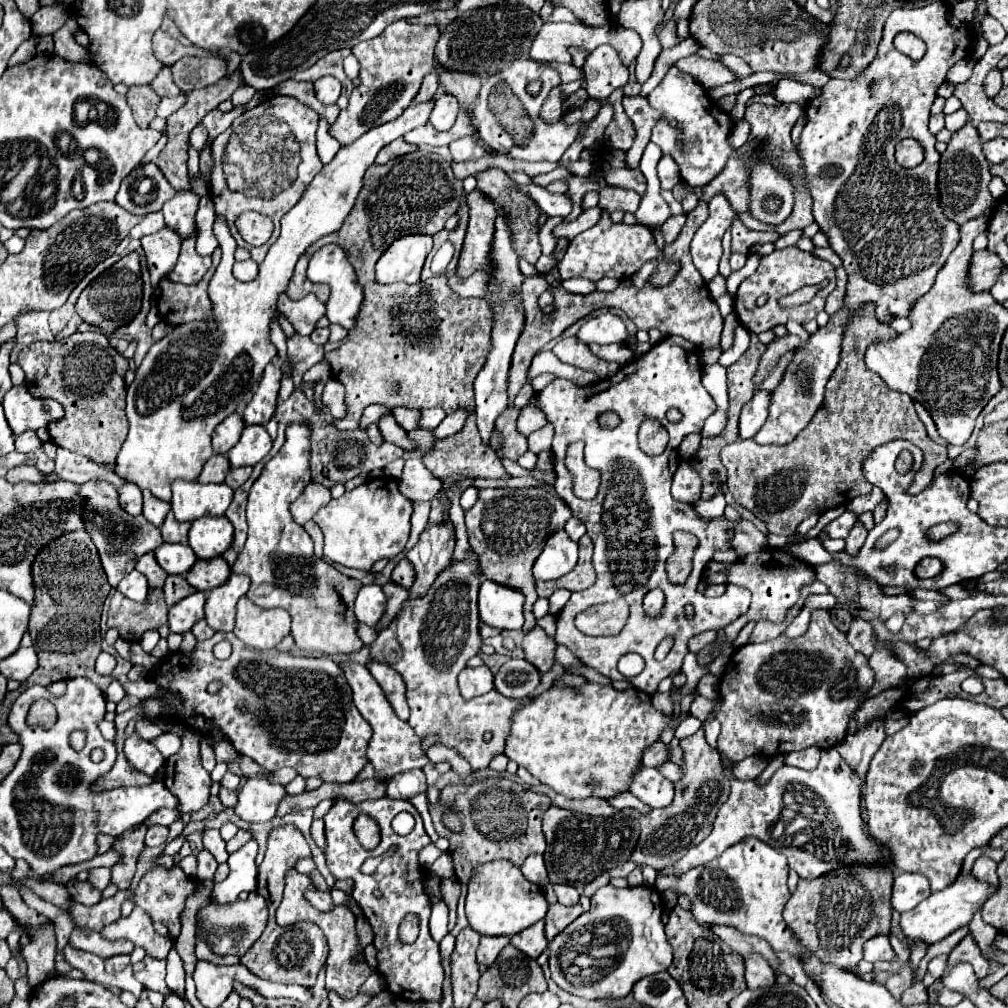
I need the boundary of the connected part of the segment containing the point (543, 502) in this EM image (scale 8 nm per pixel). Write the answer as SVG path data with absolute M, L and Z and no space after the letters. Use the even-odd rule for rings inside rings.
M479 488L477 504L465 512L469 544L481 558L483 576L493 582L517 588L525 594L523 630L531 630L535 626L535 616L531 612L537 600L535 578L531 574L535 558L541 554L543 542L547 542L547 538L555 530L565 528L571 516L573 516L571 508L557 496L549 494L545 488L529 488L529 490Z

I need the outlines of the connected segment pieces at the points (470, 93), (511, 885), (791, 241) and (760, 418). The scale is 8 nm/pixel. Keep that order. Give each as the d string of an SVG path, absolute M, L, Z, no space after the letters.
M437 66L437 72L439 72L439 78L441 78L441 86L455 94L457 100L463 104L463 106L475 106L475 98L479 94L479 88L481 88L481 80L479 76L473 76L473 74L459 74L459 72L447 72L447 70L439 70Z
M491 862L475 868L475 876L469 882L467 910L473 930L485 936L515 936L517 932L543 920L547 914L547 900L543 888L525 880L521 870L509 862Z
M791 230L787 234L783 234L777 242L775 242L775 248L785 248L785 246L795 246L799 240L803 238L803 230Z
M759 390L755 396L743 406L741 418L739 418L739 436L741 438L753 438L763 422L767 420L767 406L771 406L771 392Z

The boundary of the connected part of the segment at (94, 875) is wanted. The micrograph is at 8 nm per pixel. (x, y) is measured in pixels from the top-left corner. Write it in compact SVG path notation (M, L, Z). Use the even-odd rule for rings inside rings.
M91 868L91 870L89 870L89 882L91 882L97 890L107 888L109 876L111 876L109 868Z

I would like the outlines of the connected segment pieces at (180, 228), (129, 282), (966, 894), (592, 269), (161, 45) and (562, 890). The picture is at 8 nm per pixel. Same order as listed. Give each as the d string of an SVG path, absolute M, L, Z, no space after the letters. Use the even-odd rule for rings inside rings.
M177 192L177 196L171 198L161 210L165 214L165 224L171 230L175 230L181 236L181 240L199 232L199 228L195 224L197 206L199 206L199 196L197 194Z
M129 252L117 264L113 264L109 270L105 270L101 276L97 276L81 292L75 310L85 322L99 326L103 332L113 332L115 328L119 328L119 326L127 324L129 320L133 320L133 316L139 312L141 294L143 294L143 286L141 284L143 282L141 282L139 254L137 252Z
M978 848L973 849L963 860L963 866L961 866L961 872L957 876L957 880L947 886L945 890L941 892L935 892L931 894L927 900L923 900L917 908L909 910L909 912L903 912L901 914L901 930L907 938L921 938L929 944L933 942L939 942L943 938L947 938L949 934L953 934L955 930L963 928L963 926L969 926L969 922L973 920L973 914L981 910L981 906L993 896L999 892L999 886L993 886L989 882L979 882L979 878L975 878L972 874L972 867L975 859L980 856L980 850Z
M603 212L603 218L597 226L577 234L563 256L563 260L557 264L559 274L563 280L581 276L587 280L601 280L603 276L625 280L631 278L647 260L661 258L661 250L655 244L653 232L643 224L613 224L609 218L609 212Z
M157 30L157 32L153 34L153 50L155 50L157 60L161 60L163 64L171 66L171 64L175 64L179 58L183 58L183 56L193 56L193 54L195 54L193 50L199 50L199 48L181 46L181 44L175 42L169 34L165 34L163 30Z
M557 884L555 886L555 894L557 894L557 898L559 898L559 902L561 904L569 904L569 906L573 906L573 904L579 904L579 892L575 890L575 888L571 888L571 886L563 886L563 884Z

